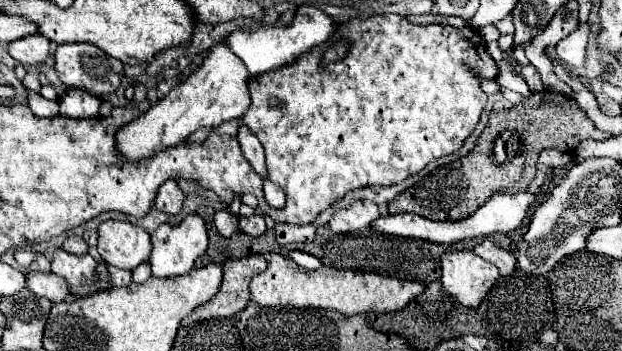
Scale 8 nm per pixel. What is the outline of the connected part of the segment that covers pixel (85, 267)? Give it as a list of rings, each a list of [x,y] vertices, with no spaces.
[[[57,249],[53,253],[51,261],[51,271],[59,277],[63,277],[69,283],[71,297],[87,297],[95,289],[95,279],[97,279],[97,261],[87,253],[87,255],[73,255],[63,249]]]

